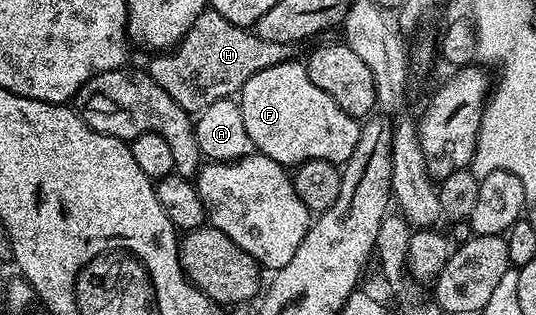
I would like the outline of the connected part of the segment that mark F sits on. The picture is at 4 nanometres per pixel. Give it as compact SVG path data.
M296 59L279 62L279 66L267 66L267 70L259 70L259 74L247 78L239 93L239 103L243 110L243 123L247 125L247 138L251 138L254 149L260 155L275 162L296 166L308 160L326 160L341 166L351 158L351 154L355 154L362 129L358 117L347 114L347 110L343 110L331 94L319 90L319 86L311 82L304 63Z

